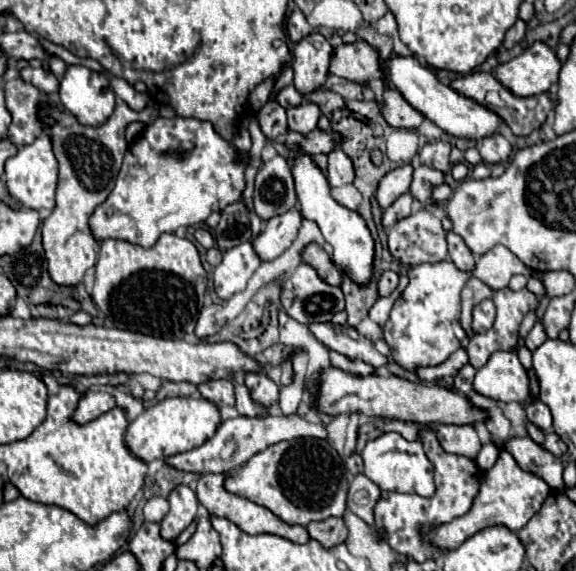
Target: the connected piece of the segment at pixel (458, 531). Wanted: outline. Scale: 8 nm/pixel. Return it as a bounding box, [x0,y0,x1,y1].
[421,451,549,551]

